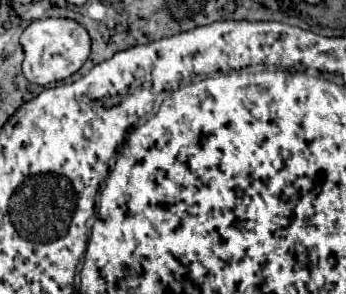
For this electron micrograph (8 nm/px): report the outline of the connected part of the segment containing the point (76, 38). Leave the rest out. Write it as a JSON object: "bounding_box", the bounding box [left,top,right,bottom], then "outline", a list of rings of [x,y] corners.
{"bounding_box":[20,19,89,85],"outline":[[[39,19],[33,21],[20,37],[20,44],[25,51],[23,75],[37,85],[49,85],[71,77],[89,57],[89,33],[77,21],[71,19]]]}

